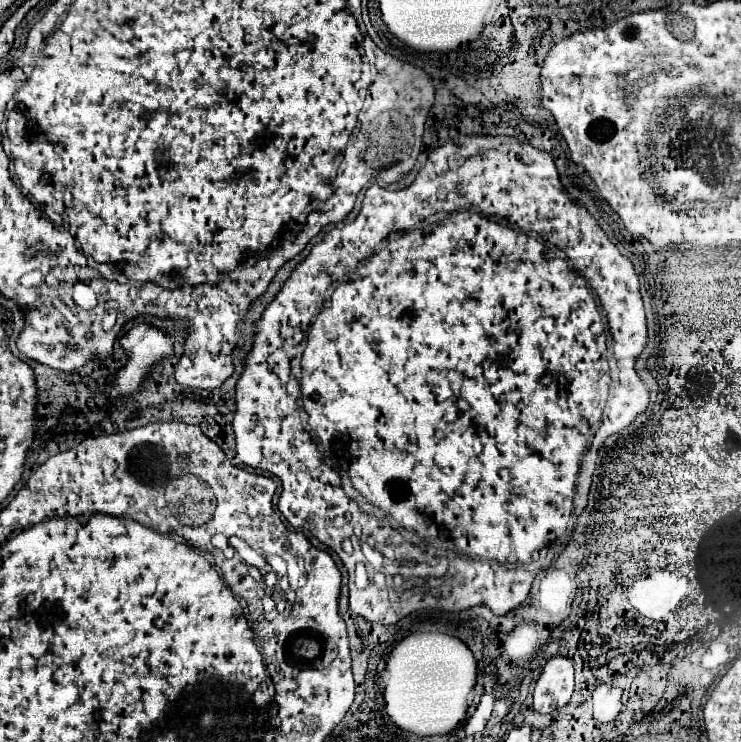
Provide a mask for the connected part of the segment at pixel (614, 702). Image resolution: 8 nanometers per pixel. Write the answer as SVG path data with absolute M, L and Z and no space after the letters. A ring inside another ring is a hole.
M602 683L592 693L594 717L602 723L610 723L622 709L622 689L612 683Z

